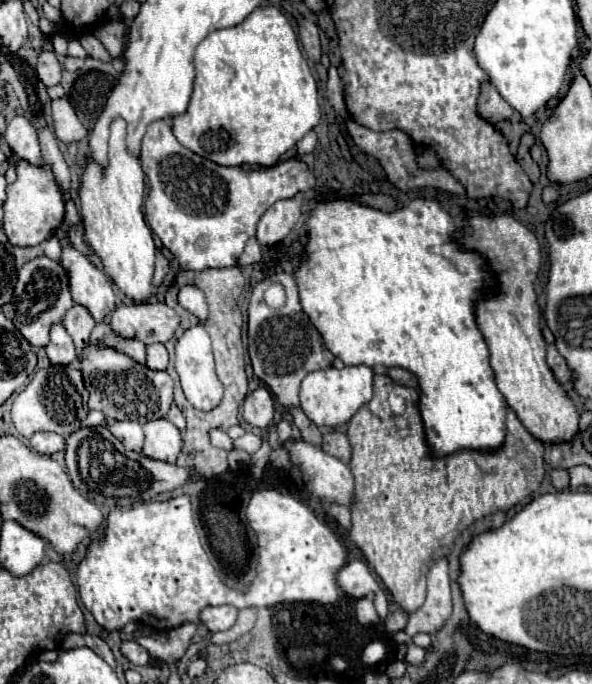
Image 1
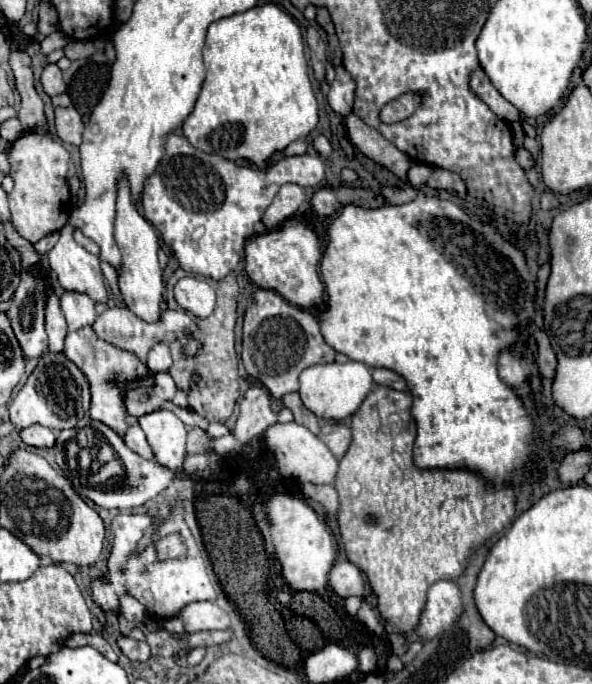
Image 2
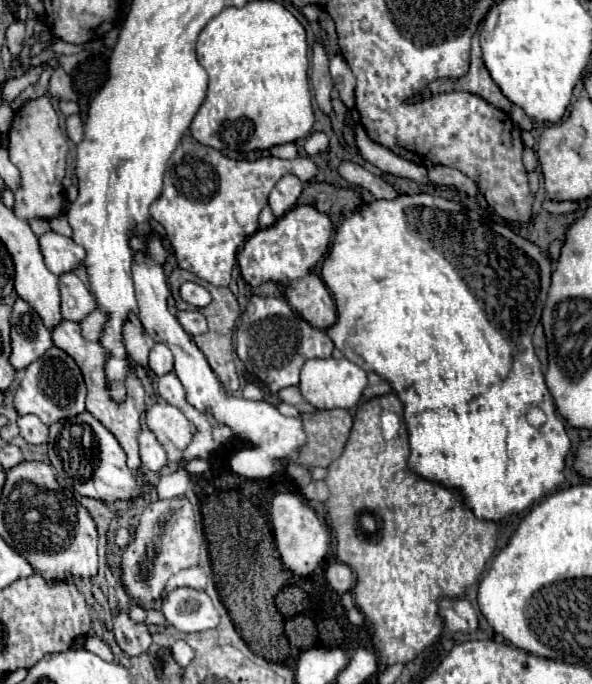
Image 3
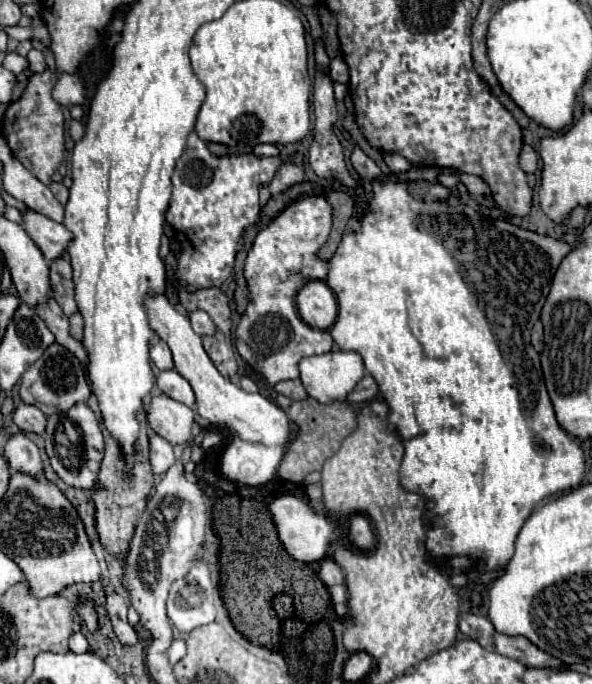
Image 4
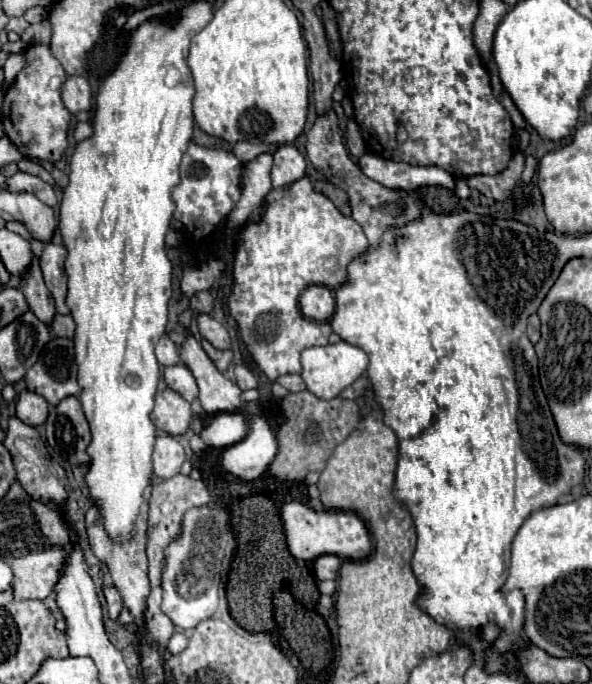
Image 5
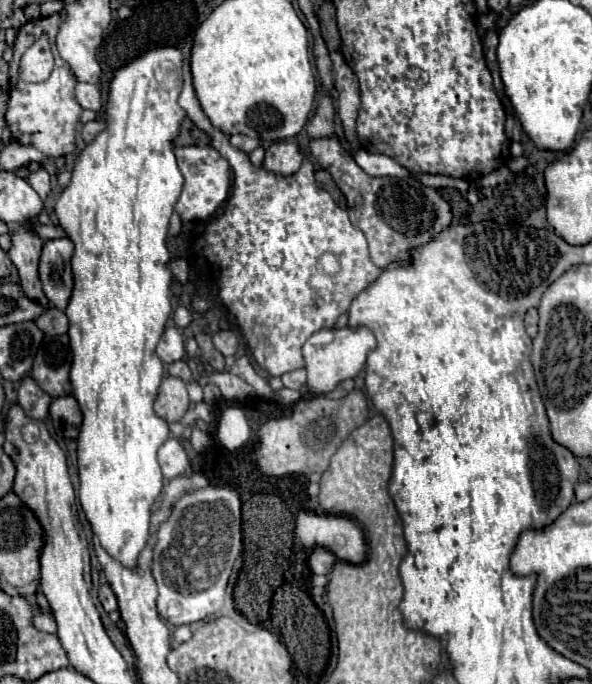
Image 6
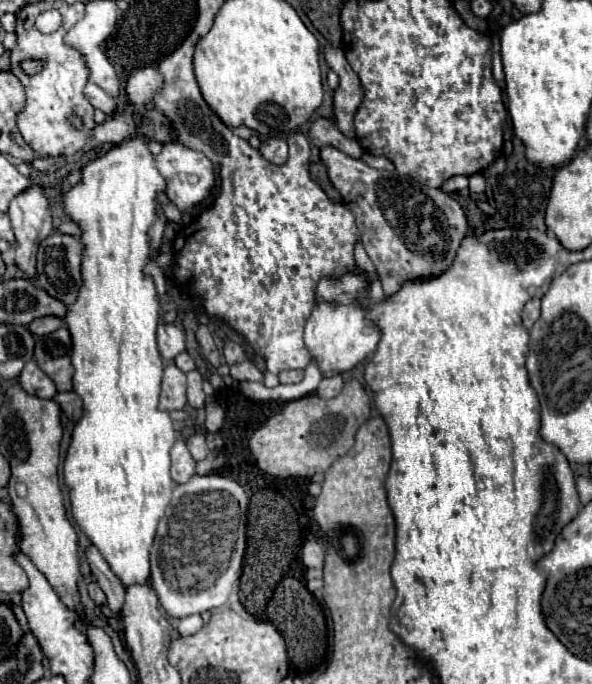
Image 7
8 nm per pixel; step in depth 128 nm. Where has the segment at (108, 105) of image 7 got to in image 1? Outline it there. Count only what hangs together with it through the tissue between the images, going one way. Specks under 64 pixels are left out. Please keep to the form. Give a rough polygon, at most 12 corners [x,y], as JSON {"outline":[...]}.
{"outline":[[54,50],[38,52],[36,72],[46,86],[60,82]]}

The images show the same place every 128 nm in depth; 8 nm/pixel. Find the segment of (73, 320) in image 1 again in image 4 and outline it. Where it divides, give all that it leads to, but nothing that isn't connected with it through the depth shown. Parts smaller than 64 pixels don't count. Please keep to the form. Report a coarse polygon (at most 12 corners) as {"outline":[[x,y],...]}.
{"outline":[[68,258],[50,264],[54,300],[66,316],[78,312]]}

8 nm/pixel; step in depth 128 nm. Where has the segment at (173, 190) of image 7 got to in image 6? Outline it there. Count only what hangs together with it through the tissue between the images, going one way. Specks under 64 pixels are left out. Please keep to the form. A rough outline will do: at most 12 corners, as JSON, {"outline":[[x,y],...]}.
{"outline":[[212,146],[174,150],[182,220],[208,220],[230,192],[230,164]]}

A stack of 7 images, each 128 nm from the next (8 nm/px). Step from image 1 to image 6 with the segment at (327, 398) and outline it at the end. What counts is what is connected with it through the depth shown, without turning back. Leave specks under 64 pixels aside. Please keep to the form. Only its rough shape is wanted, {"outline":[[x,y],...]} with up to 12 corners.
{"outline":[[366,328],[320,330],[302,356],[308,390],[356,378],[376,338]]}

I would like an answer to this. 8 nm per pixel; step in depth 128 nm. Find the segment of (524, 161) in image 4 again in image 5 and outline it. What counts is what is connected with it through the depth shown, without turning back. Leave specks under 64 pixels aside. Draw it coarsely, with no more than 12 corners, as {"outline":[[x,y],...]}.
{"outline":[[524,152],[498,176],[470,176],[466,182],[486,198],[504,202],[524,170]]}

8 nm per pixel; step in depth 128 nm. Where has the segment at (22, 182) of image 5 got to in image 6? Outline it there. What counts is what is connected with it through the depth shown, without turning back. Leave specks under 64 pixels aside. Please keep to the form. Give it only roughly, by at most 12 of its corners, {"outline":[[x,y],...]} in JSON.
{"outline":[[44,168],[26,180],[42,200],[52,192],[50,176]]}

